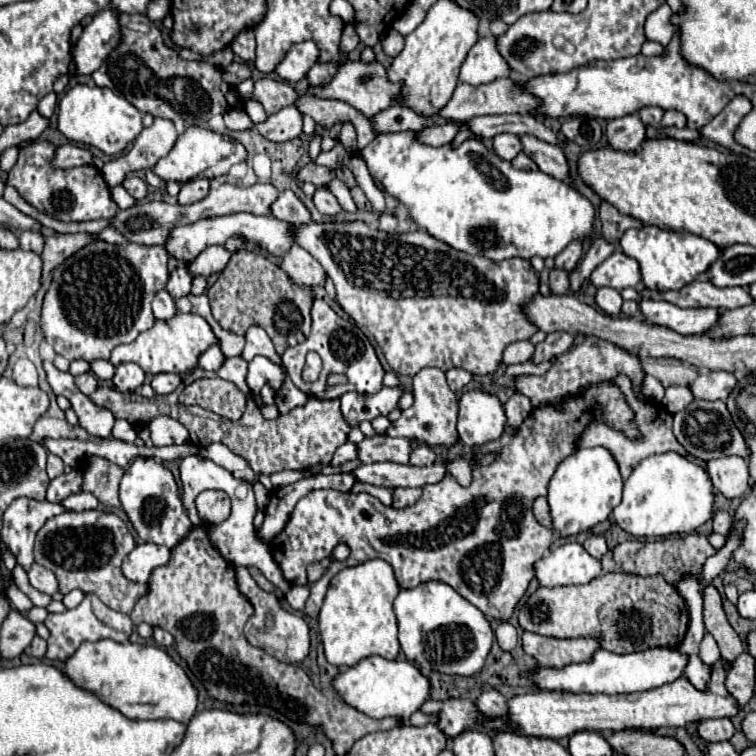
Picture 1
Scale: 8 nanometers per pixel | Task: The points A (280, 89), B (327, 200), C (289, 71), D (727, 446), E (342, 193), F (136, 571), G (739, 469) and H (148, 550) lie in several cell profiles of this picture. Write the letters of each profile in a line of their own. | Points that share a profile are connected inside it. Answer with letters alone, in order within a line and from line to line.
A
B
C
D
E
F H
G

